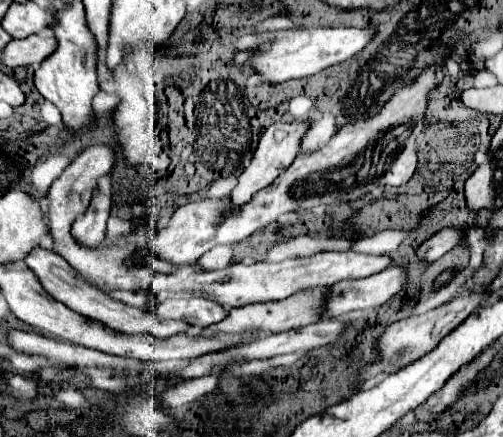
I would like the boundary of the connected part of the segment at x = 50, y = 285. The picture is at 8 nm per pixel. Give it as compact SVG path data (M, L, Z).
M35 247L23 261L37 275L37 279L41 281L41 285L45 287L45 291L49 295L53 295L57 301L65 303L75 313L85 315L85 317L95 319L95 321L101 321L101 323L109 325L111 329L117 329L117 331L127 333L127 335L149 333L149 335L153 335L157 339L169 339L173 335L189 331L189 323L183 323L183 321L161 321L151 311L135 309L135 307L129 307L129 305L125 305L121 301L109 299L109 295L101 295L101 291L97 291L95 287L89 287L89 283L77 279L77 275L73 275L73 269L69 267L69 263L65 263L65 259L61 259L61 255L49 251L49 249Z

